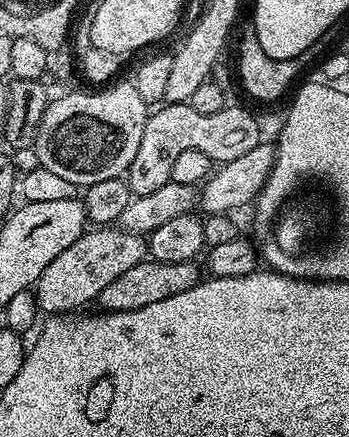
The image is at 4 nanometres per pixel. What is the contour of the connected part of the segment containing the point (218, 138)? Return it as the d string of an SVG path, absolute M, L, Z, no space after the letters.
M187 102L164 104L153 109L142 132L142 144L138 144L138 152L126 171L128 189L136 196L157 191L172 180L170 168L174 168L174 160L189 148L206 152L213 164L223 164L250 152L250 148L260 143L258 122L255 113L232 104L226 104L218 112L197 112Z

